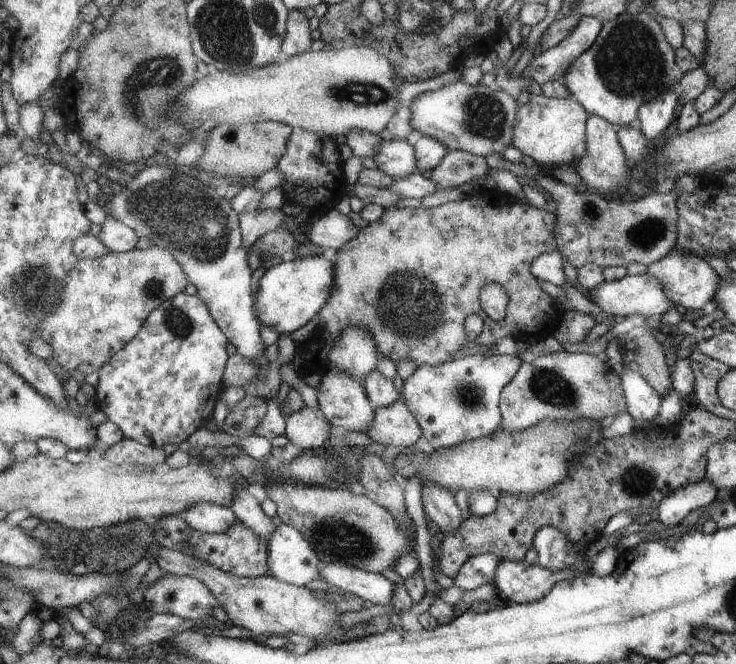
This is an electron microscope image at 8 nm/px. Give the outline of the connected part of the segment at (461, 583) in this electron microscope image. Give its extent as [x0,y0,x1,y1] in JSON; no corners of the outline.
[452,553,499,591]

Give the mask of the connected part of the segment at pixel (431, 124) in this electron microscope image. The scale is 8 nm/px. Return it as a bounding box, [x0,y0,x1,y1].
[409,81,519,158]

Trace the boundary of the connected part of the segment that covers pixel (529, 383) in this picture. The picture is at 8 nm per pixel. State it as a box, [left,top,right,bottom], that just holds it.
[500,351,625,431]

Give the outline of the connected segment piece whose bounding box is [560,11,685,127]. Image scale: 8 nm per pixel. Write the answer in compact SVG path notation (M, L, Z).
M626 11L617 18L604 21L602 29L591 48L574 60L572 69L560 81L569 89L571 97L588 112L601 117L611 124L624 127L634 126L639 118L639 110L648 102L675 89L685 76L676 65L675 51L665 38L664 30L656 19L645 11L631 14Z

